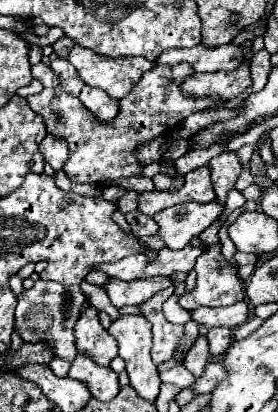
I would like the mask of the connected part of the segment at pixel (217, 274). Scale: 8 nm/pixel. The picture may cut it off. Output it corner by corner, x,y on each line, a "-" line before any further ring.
222,243
206,247
206,253
196,259
196,287
192,293
186,293
186,309
206,307
224,307
234,305
244,299
242,283
236,277
236,269
228,267
226,259
220,253

